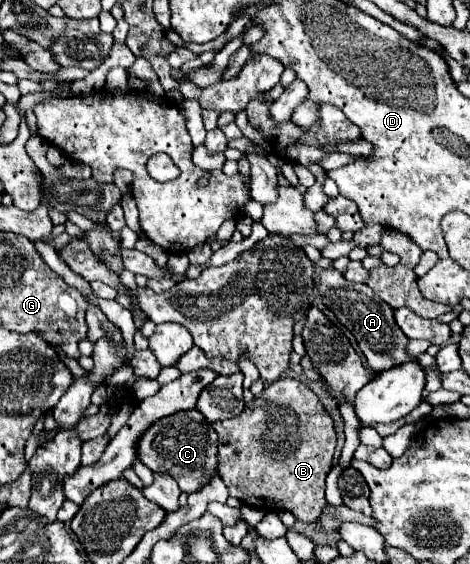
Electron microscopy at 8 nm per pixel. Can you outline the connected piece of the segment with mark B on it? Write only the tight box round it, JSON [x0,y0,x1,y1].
[212,377,336,523]

